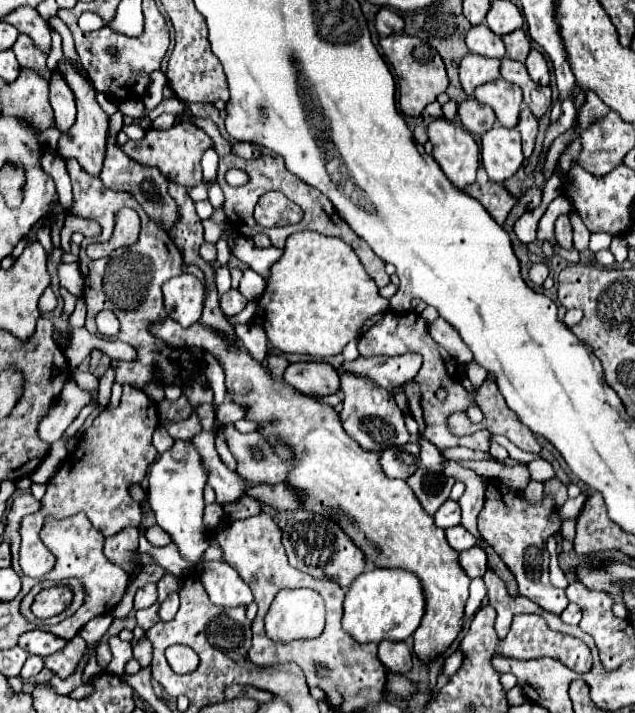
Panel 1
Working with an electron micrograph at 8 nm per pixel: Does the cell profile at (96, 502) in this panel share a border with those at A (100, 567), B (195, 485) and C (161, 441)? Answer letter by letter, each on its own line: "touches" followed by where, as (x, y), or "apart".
A: touches (65, 517)
B: touches (151, 464)
C: touches (151, 439)

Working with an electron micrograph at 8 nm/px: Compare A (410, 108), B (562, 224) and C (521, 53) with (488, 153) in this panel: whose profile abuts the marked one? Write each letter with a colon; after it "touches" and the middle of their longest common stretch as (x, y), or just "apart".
A: apart
B: apart
C: apart

